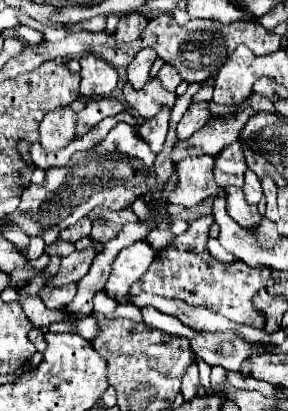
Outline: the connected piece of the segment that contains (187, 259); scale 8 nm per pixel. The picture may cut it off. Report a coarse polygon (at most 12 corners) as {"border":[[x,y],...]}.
{"border":[[213,216],[156,254],[142,290],[210,306],[252,328],[268,268],[202,248]]}

